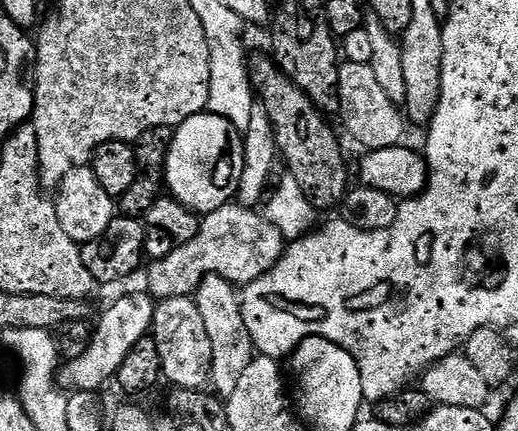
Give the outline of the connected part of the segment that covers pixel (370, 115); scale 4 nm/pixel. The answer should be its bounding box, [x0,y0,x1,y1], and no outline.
[342,62,405,151]

